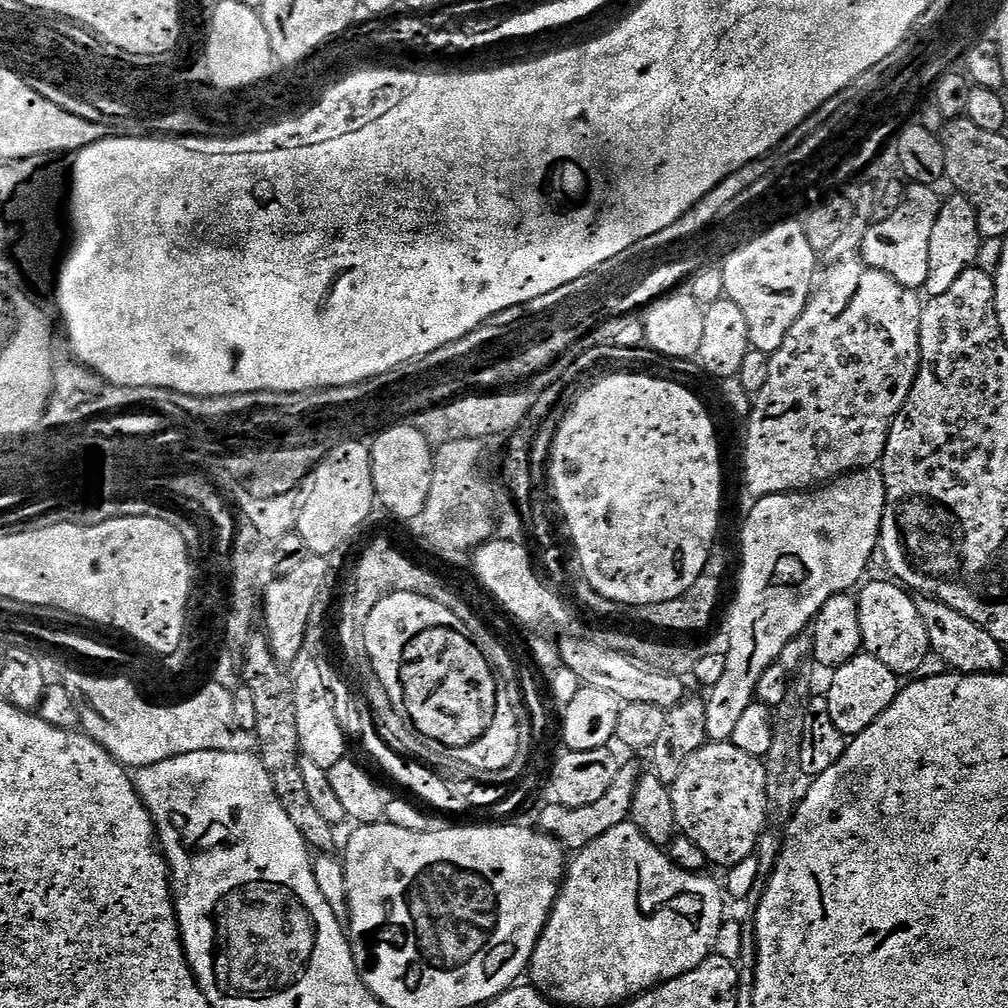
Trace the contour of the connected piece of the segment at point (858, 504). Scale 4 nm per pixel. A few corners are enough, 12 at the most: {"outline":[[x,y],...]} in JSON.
{"outline":[[873,466],[759,497],[742,528],[726,668],[706,732],[879,543]]}

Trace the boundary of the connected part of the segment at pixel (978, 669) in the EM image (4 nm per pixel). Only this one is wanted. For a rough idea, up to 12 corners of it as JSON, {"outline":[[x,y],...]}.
{"outline":[[915,597],[930,649],[956,674],[1000,674],[1005,645],[946,602]]}

